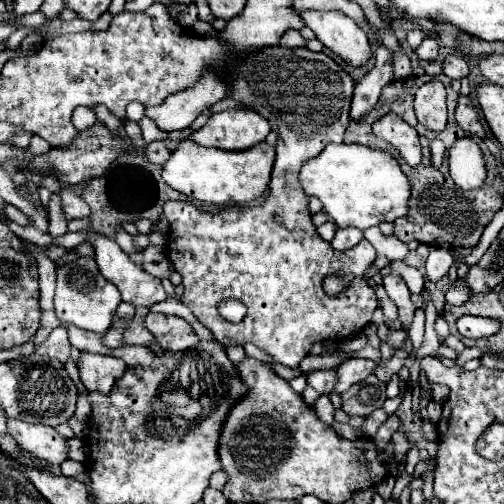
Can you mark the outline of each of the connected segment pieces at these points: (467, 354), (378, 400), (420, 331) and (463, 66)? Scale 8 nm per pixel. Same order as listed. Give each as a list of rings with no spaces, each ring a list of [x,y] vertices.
[[[466,347],[463,352],[457,358],[457,364],[459,366],[463,366],[464,362],[470,361],[472,359],[479,359],[481,358],[485,352],[480,350],[477,347]]]
[[[368,376],[342,394],[342,410],[350,416],[368,416],[386,400],[386,384],[376,376]]]
[[[423,309],[416,310],[414,320],[408,330],[408,334],[413,344],[413,350],[416,352],[424,341],[425,312]]]
[[[448,54],[442,68],[444,68],[444,74],[452,80],[460,80],[468,74],[468,62],[458,54]]]

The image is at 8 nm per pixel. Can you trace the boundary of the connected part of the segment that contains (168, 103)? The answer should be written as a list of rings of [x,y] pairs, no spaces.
[[[206,70],[196,82],[196,86],[172,94],[160,106],[146,108],[146,116],[156,122],[156,126],[164,132],[188,128],[202,110],[210,108],[214,102],[226,96],[228,88],[216,76],[214,70]]]

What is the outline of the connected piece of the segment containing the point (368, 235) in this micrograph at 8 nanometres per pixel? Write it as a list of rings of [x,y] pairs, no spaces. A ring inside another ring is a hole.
[[[378,226],[364,230],[364,238],[376,248],[380,256],[386,256],[388,260],[404,260],[408,254],[408,246],[404,242],[400,242],[396,236],[384,236]]]

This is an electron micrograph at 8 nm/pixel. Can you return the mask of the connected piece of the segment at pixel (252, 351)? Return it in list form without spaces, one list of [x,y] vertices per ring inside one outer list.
[[[252,343],[245,344],[244,350],[248,357],[259,359],[260,361],[268,364],[273,363],[273,360],[270,355],[268,355],[266,352],[259,349],[258,347],[254,346]]]

